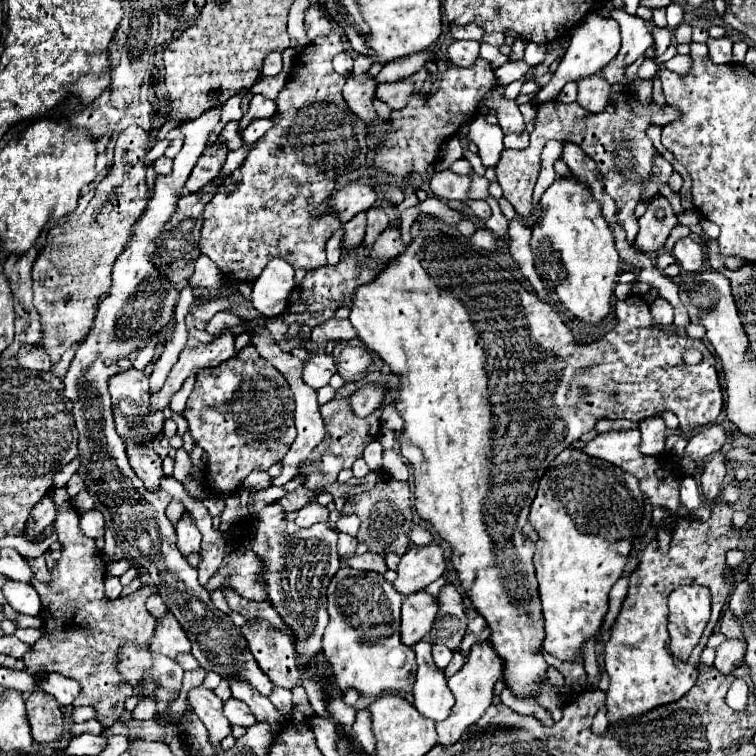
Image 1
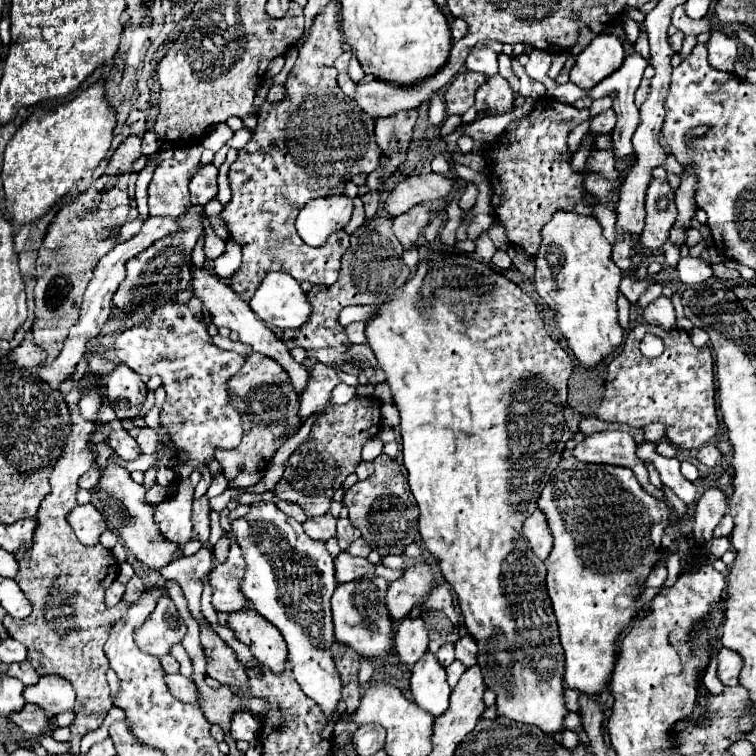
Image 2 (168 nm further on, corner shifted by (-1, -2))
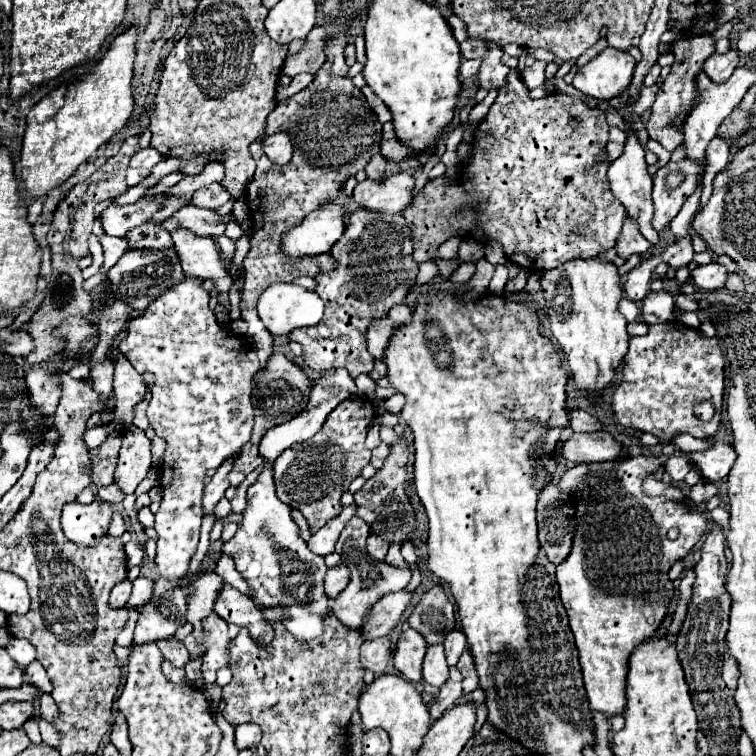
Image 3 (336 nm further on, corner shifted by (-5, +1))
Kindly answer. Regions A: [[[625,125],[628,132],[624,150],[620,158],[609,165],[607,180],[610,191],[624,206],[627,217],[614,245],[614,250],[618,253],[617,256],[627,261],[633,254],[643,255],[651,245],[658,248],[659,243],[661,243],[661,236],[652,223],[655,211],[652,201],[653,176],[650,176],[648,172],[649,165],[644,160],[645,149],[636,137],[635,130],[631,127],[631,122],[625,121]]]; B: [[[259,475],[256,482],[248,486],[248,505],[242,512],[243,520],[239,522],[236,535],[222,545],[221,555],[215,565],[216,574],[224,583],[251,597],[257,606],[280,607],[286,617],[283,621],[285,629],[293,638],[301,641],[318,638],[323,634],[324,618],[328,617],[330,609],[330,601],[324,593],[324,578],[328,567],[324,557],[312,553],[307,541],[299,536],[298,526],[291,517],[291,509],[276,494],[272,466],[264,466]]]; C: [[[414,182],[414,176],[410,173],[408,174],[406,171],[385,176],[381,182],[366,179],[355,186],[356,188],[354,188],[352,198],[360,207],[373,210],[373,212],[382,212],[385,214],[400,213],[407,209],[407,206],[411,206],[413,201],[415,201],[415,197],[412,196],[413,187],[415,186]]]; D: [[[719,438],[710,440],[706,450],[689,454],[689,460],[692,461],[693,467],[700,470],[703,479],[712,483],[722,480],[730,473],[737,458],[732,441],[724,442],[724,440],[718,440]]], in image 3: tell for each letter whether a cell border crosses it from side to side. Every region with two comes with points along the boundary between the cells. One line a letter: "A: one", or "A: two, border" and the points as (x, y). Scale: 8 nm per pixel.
A: two, border (627, 219), (631, 219), (636, 223), (639, 233), (651, 244)
B: two, border (221, 554), (226, 553), (231, 558), (235, 569), (252, 590), (252, 597)
C: one
D: one

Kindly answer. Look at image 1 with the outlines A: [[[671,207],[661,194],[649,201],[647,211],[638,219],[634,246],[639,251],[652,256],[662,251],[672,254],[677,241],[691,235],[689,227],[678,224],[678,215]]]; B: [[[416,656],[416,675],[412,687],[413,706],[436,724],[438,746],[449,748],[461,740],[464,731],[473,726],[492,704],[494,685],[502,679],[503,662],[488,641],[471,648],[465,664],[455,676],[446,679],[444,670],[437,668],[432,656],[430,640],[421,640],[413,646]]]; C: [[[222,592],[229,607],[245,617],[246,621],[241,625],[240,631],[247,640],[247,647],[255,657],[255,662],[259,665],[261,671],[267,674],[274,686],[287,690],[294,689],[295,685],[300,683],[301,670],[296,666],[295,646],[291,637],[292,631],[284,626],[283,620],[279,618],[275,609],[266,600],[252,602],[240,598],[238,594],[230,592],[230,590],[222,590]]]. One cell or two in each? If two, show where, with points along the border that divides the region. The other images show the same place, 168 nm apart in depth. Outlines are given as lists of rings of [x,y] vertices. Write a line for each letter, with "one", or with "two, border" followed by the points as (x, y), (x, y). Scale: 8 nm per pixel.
A: two, border (677, 223), (670, 230), (666, 241), (662, 245), (663, 250)
B: two, border (448, 679), (446, 685), (454, 701), (447, 716), (436, 724)
C: two, border (246, 621), (250, 618), (265, 618), (290, 637)

